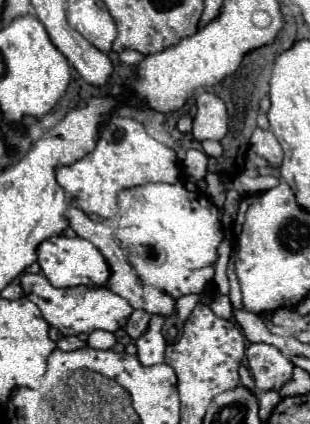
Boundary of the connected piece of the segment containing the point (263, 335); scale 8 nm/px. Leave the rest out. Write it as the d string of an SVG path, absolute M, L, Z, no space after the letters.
M235 310L233 314L235 314L235 320L243 328L243 334L249 342L253 342L253 344L265 342L265 344L273 344L277 348L287 348L287 340L283 336L271 334L267 324L257 314L247 312L247 310Z

